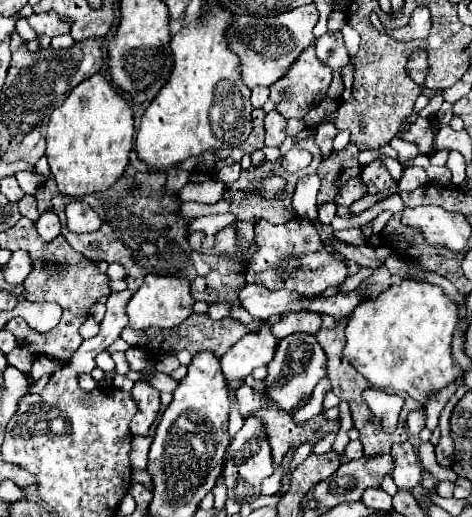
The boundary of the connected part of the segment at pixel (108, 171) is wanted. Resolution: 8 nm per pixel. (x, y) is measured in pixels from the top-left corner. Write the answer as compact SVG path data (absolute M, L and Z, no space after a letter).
M104 74L90 76L52 112L46 142L48 164L62 194L80 198L106 190L128 166L128 154L134 144L134 112Z

